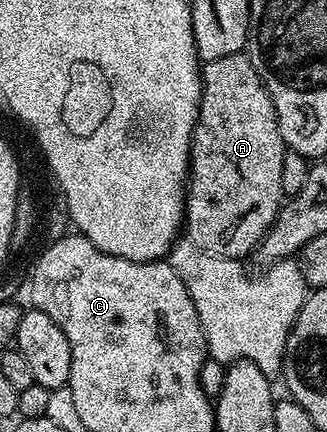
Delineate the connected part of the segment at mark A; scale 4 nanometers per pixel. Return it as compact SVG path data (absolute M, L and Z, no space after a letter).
M239 52L204 62L201 70L201 115L197 119L197 128L193 130L185 190L183 229L188 240L211 255L238 259L245 259L248 253L250 256L265 238L265 233L273 226L277 212L281 210L281 176L286 152L275 103L251 59L244 52Z

